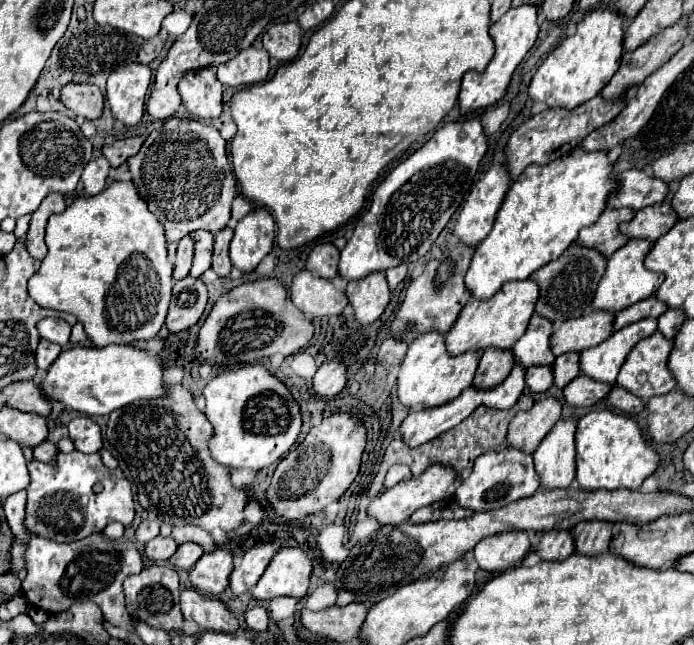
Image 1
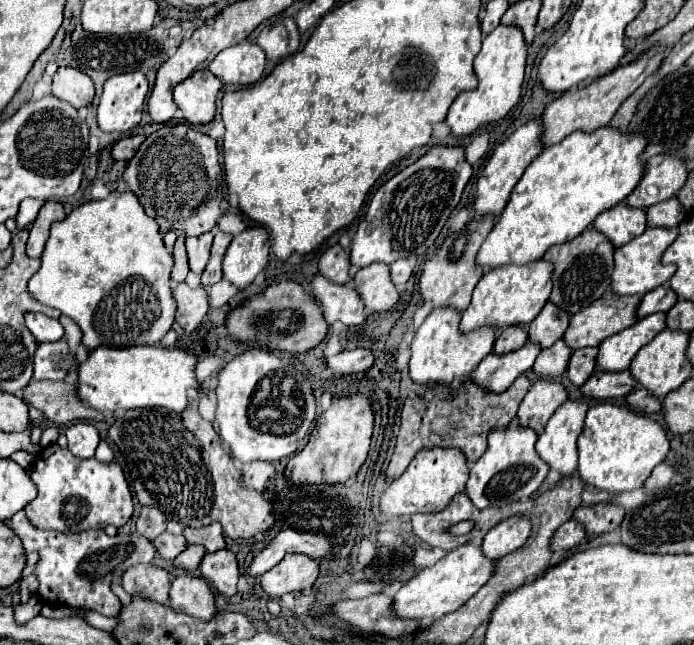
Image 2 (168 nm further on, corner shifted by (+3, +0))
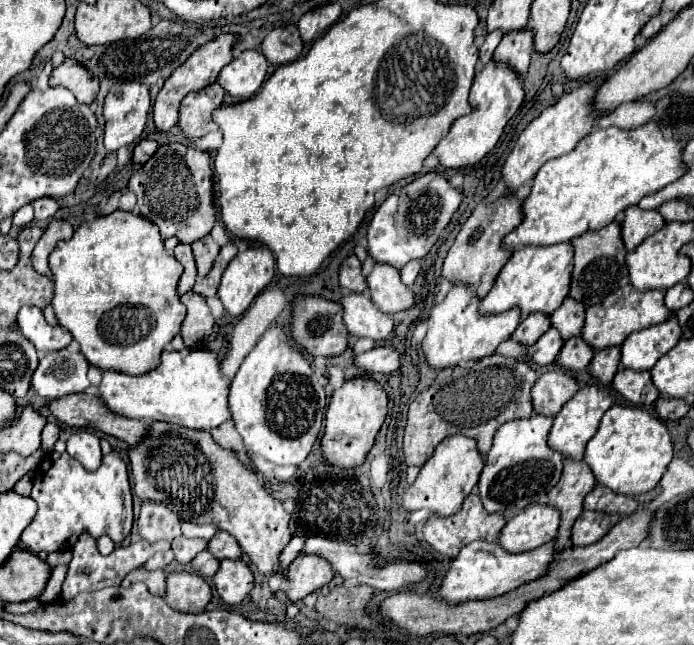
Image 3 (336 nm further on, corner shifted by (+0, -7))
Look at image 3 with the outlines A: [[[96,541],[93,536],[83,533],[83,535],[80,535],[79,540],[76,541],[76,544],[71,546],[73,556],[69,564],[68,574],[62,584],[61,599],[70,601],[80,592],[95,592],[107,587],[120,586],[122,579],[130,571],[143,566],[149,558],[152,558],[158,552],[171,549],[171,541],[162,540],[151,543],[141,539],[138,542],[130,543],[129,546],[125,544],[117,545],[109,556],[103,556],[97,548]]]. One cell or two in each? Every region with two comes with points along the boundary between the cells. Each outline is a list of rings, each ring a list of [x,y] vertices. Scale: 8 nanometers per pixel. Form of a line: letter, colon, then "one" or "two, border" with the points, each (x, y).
A: one

